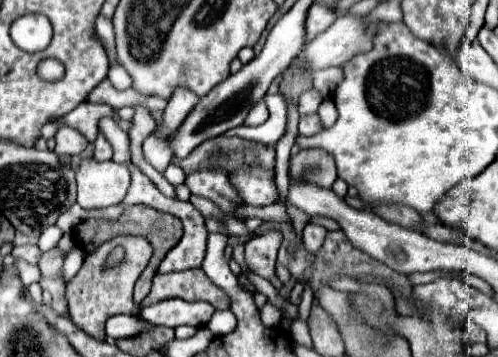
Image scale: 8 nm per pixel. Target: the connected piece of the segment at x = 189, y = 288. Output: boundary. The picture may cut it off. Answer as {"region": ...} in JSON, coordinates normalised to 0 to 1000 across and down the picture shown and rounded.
{"region":[[[406,751],[390,756],[369,756],[369,762],[345,762],[345,768],[317,768],[309,779],[309,801],[301,829],[289,835],[289,852],[317,846],[329,835],[369,835],[369,840],[414,840],[422,846],[434,868],[454,868],[458,863],[458,829],[414,779]]]}

